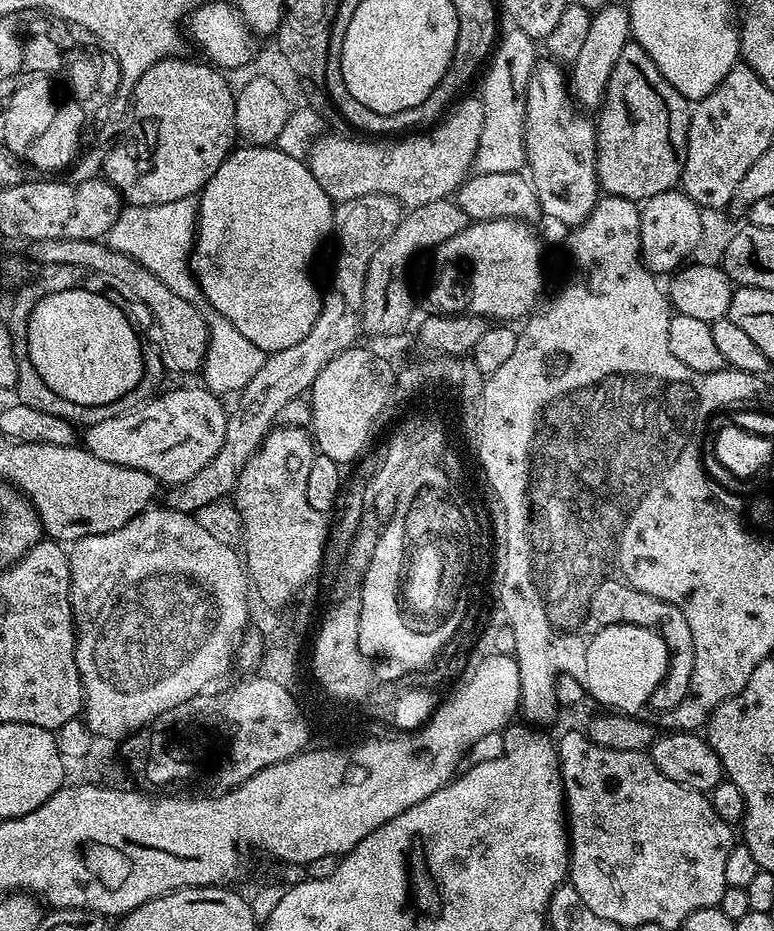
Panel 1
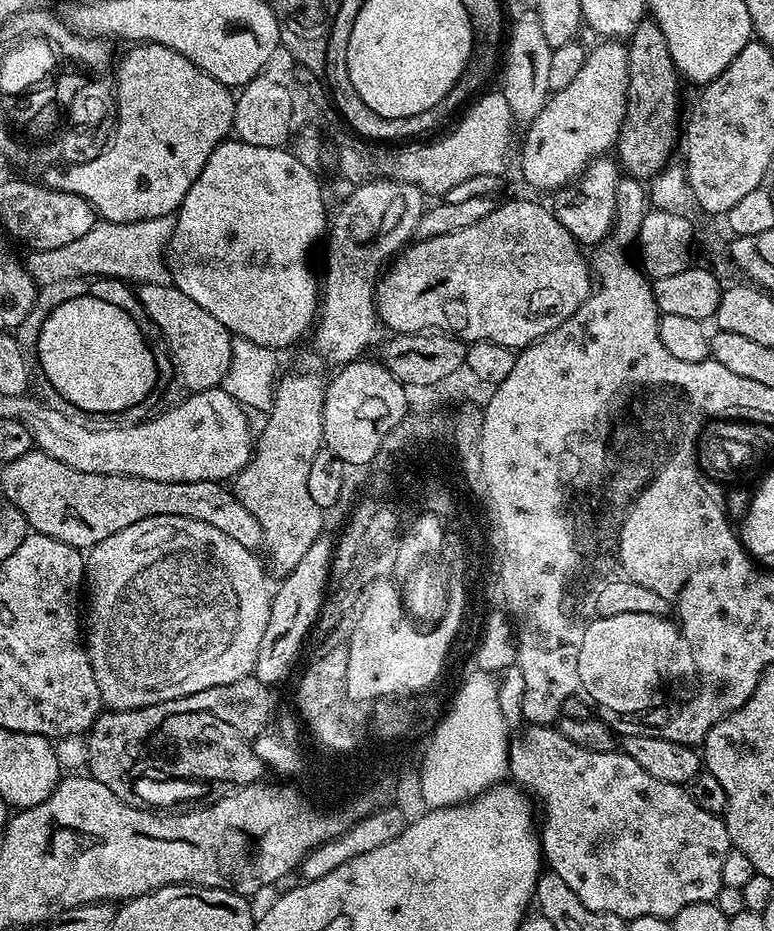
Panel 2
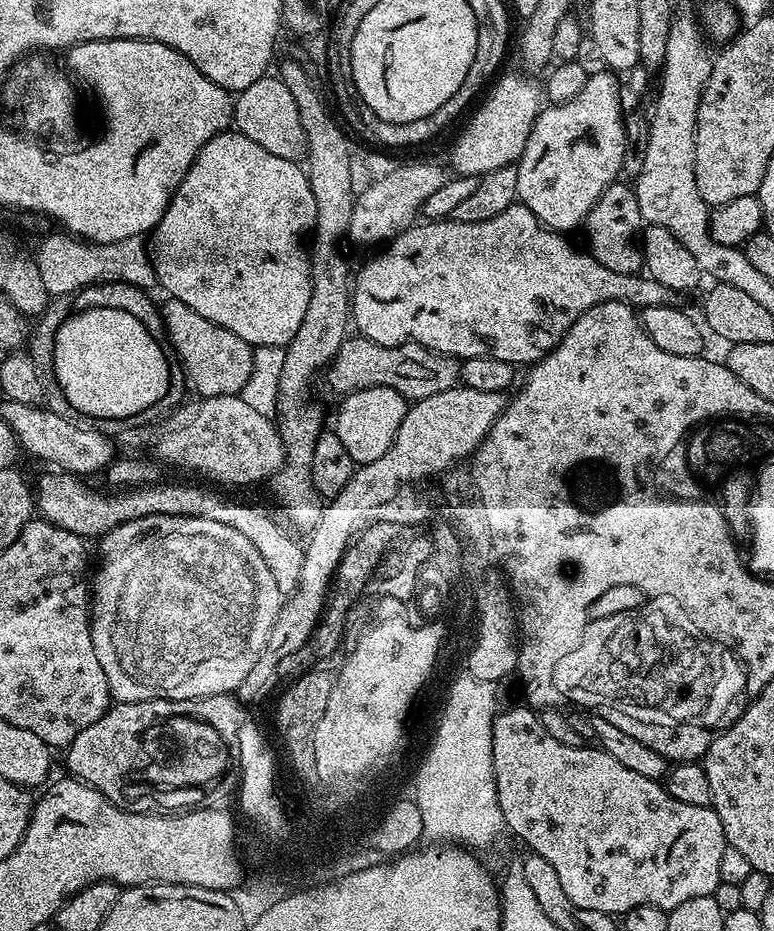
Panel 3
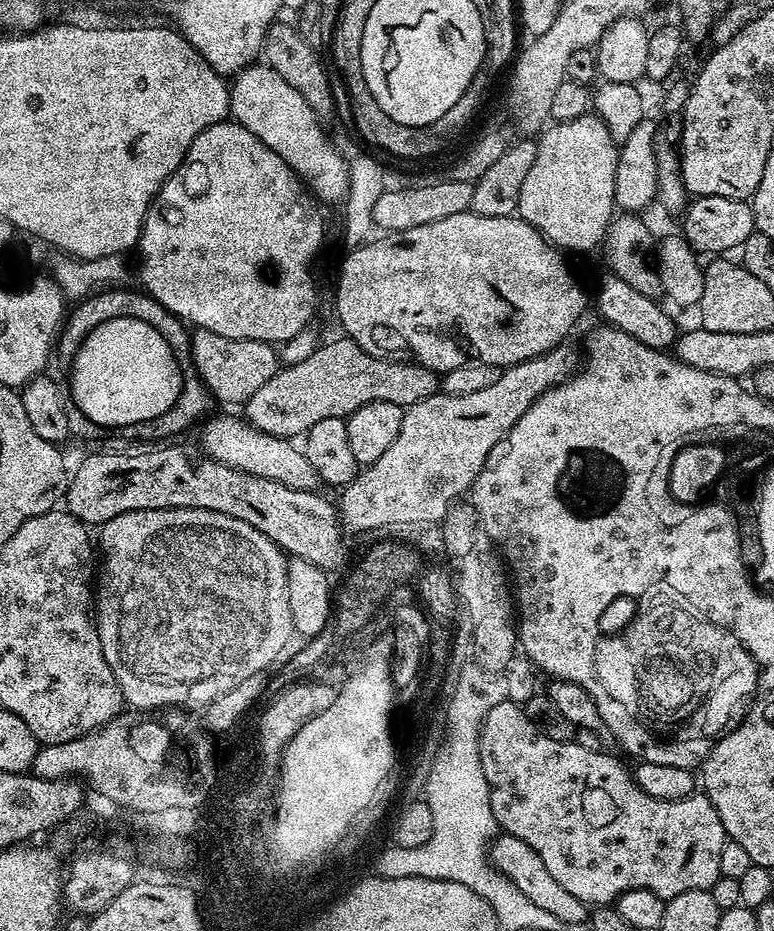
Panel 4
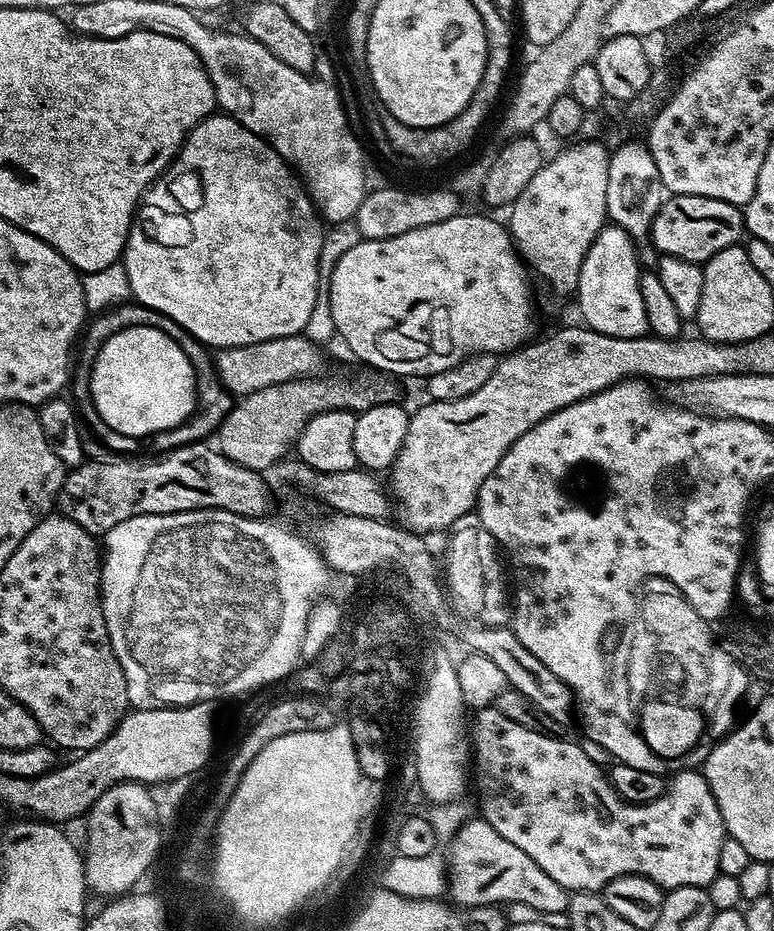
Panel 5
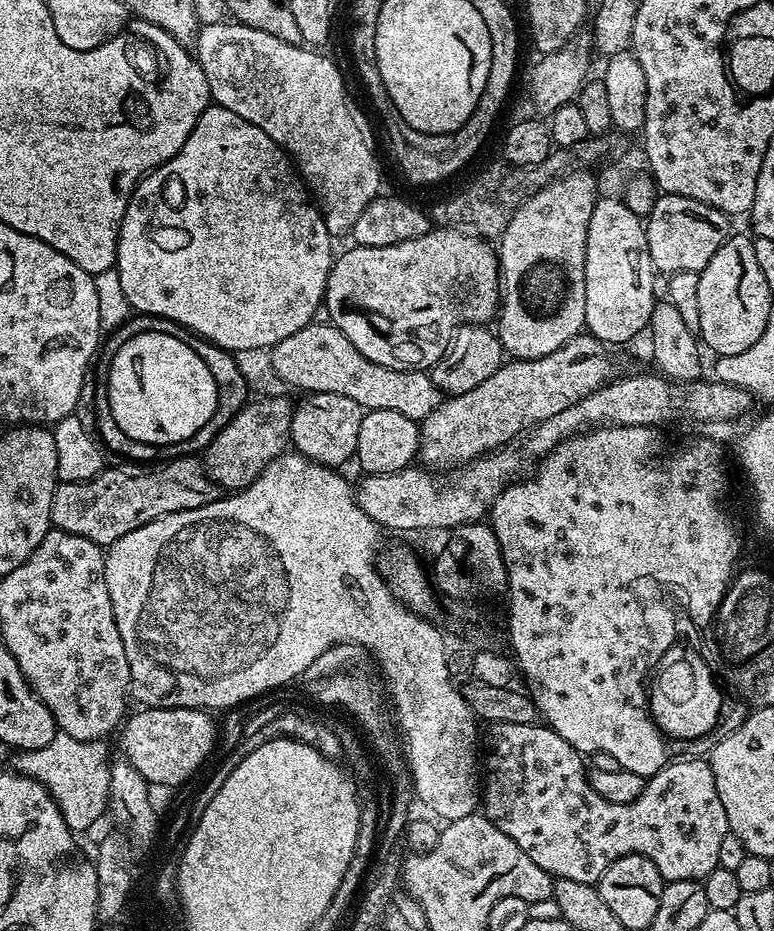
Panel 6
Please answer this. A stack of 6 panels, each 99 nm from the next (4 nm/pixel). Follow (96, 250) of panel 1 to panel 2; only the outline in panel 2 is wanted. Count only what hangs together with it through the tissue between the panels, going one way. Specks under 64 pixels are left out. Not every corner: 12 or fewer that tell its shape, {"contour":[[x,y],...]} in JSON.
{"contour":[[142,284],[189,393],[223,385],[233,335],[175,284]]}

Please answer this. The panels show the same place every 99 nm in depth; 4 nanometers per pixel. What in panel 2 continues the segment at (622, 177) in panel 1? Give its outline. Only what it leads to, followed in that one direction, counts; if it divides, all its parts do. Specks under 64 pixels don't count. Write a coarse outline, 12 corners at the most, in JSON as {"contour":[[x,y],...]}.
{"contour":[[651,18],[632,31],[614,152],[644,182],[681,139],[681,81]]}

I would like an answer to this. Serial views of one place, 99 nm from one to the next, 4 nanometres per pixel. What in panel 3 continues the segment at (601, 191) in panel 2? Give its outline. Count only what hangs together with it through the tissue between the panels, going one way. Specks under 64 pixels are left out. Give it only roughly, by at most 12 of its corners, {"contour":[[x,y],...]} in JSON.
{"contour":[[613,182],[590,210],[587,251],[614,274],[644,268],[635,187]]}

